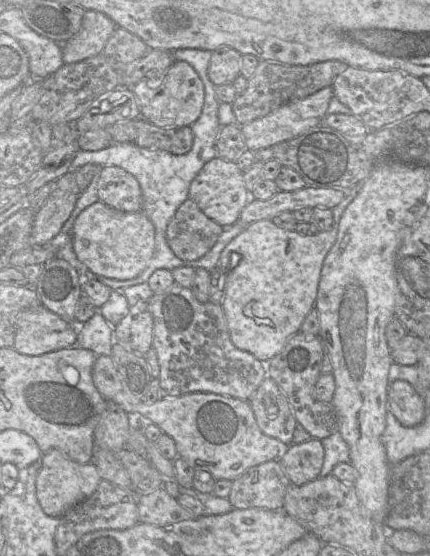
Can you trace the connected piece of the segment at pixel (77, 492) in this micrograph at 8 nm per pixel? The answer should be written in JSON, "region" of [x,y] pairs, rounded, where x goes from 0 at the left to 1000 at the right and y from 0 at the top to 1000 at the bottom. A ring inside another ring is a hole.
{"region":[[[137,808],[105,813],[93,831],[95,842],[84,860],[86,897],[105,924],[126,932],[144,930],[177,906],[209,894],[237,863],[216,833],[186,835]]]}

